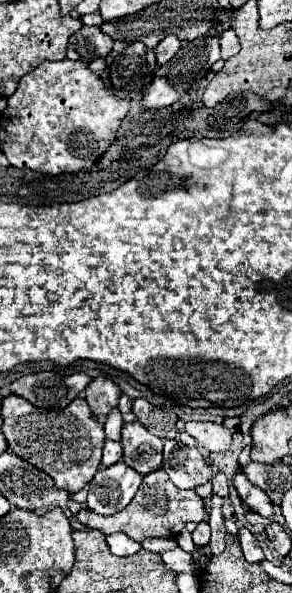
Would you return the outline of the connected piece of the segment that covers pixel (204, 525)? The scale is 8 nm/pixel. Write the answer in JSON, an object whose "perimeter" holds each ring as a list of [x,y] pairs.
{"perimeter":[[[201,521],[201,523],[197,525],[197,529],[193,531],[193,543],[195,543],[197,547],[201,547],[201,545],[207,545],[207,543],[209,543],[209,537],[211,537],[209,523],[207,523],[207,521]]]}

